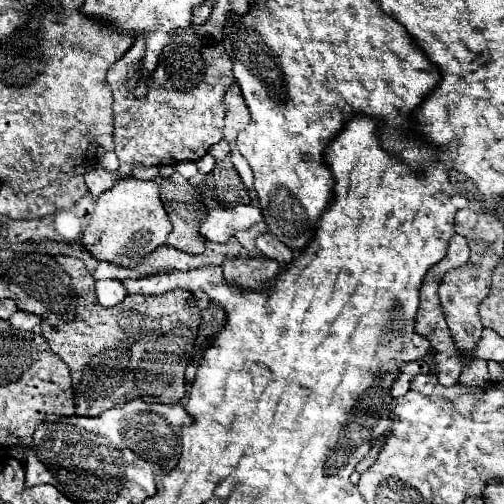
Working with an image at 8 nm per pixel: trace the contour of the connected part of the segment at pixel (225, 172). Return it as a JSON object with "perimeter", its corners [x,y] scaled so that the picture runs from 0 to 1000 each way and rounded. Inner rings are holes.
{"perimeter":[[[454,310],[438,321],[427,321],[423,389],[438,405],[494,405],[490,377],[486,377],[486,369],[482,369],[482,361],[478,361],[478,353],[474,353]]]}

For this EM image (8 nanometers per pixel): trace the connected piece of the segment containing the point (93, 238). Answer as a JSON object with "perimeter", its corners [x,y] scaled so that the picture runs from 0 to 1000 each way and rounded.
{"perimeter":[[[248,353],[196,389],[188,417],[177,429],[177,444],[165,460],[165,488],[192,516],[260,532],[288,504],[327,484],[335,460],[339,460],[339,437],[319,401],[315,365],[308,357],[288,361],[272,353]]]}

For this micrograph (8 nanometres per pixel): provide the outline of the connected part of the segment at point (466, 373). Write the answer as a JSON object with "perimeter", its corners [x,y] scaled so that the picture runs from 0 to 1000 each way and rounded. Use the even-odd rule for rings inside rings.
{"perimeter":[[[938,714],[935,722],[927,722],[911,750],[911,758],[923,766],[962,766],[970,754],[974,750],[970,750],[962,714]]]}

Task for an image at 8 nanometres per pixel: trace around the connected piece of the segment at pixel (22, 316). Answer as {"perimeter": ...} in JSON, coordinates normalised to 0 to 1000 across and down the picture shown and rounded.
{"perimeter":[[[38,615],[34,623],[26,623],[26,631],[18,631],[18,639],[38,651],[38,655],[58,655],[58,659],[77,659],[77,639],[81,631],[77,627],[65,627],[65,623],[54,623],[46,615]]]}

